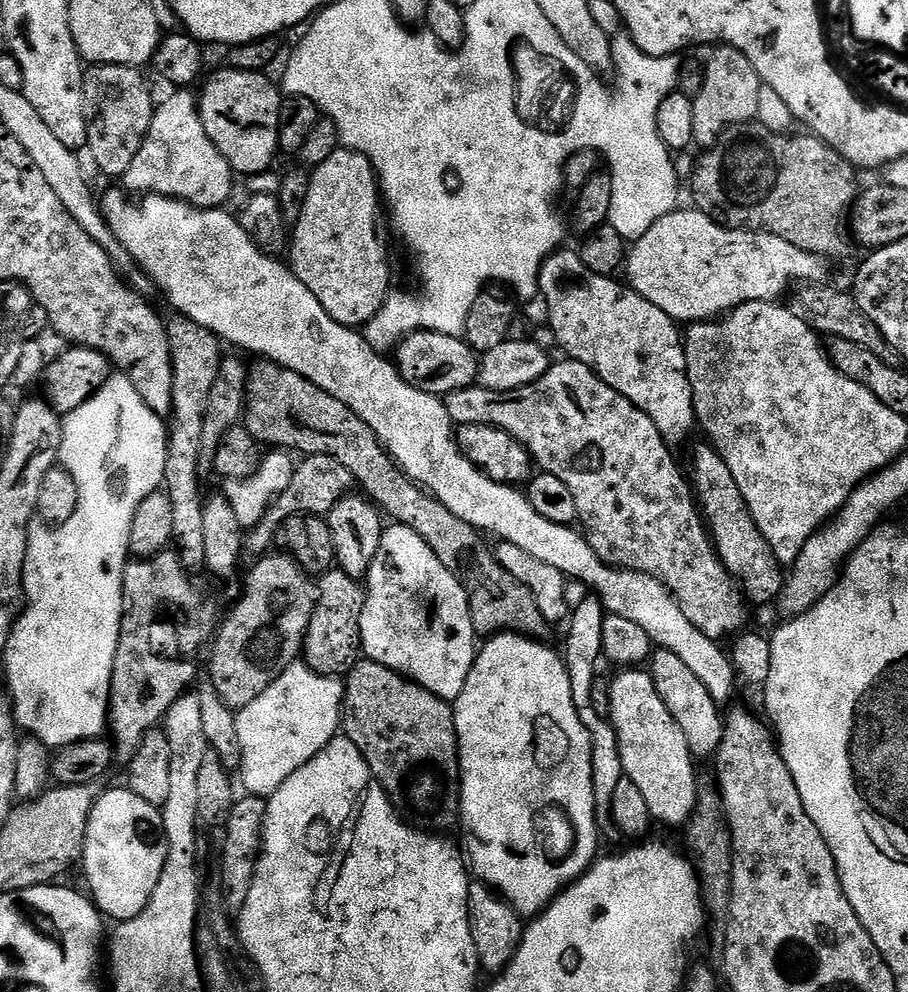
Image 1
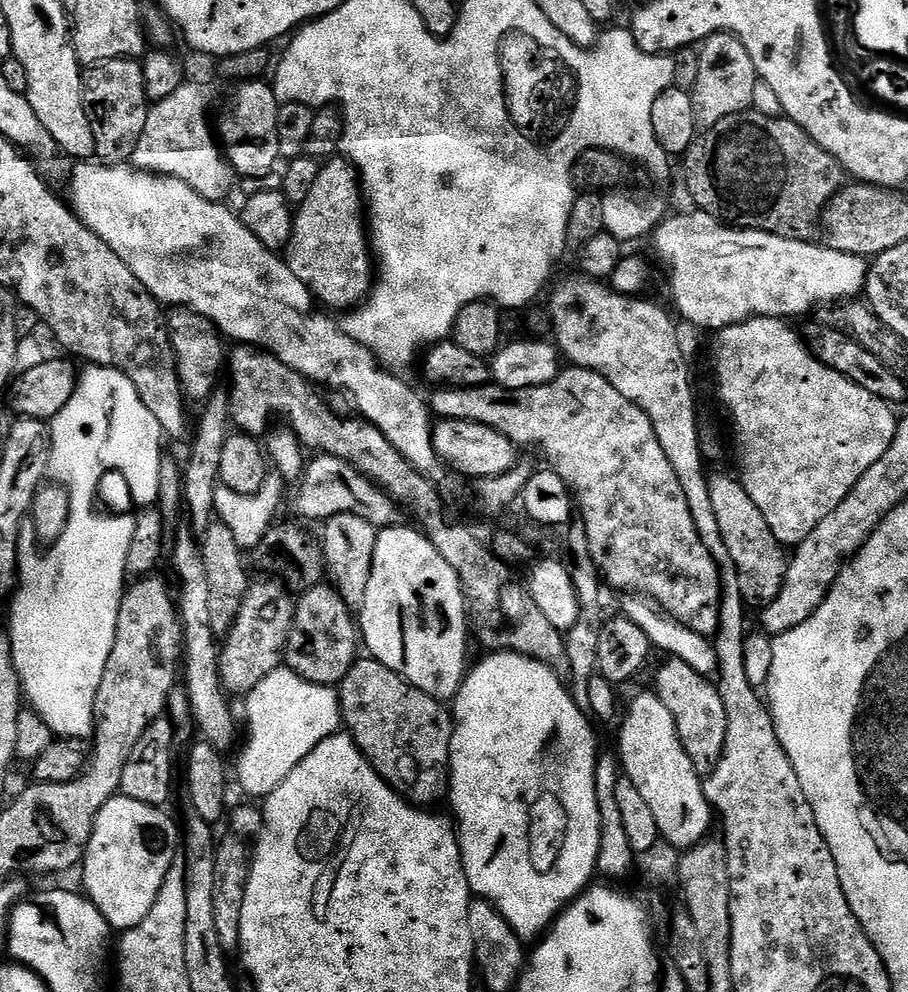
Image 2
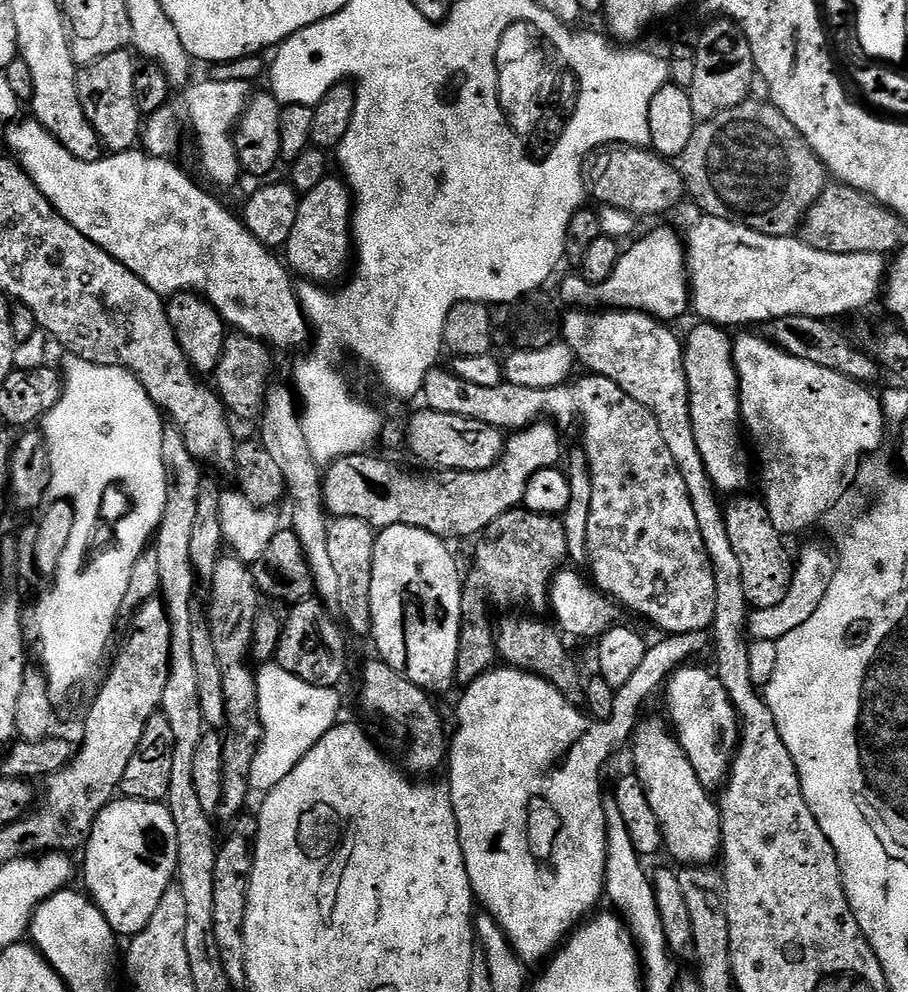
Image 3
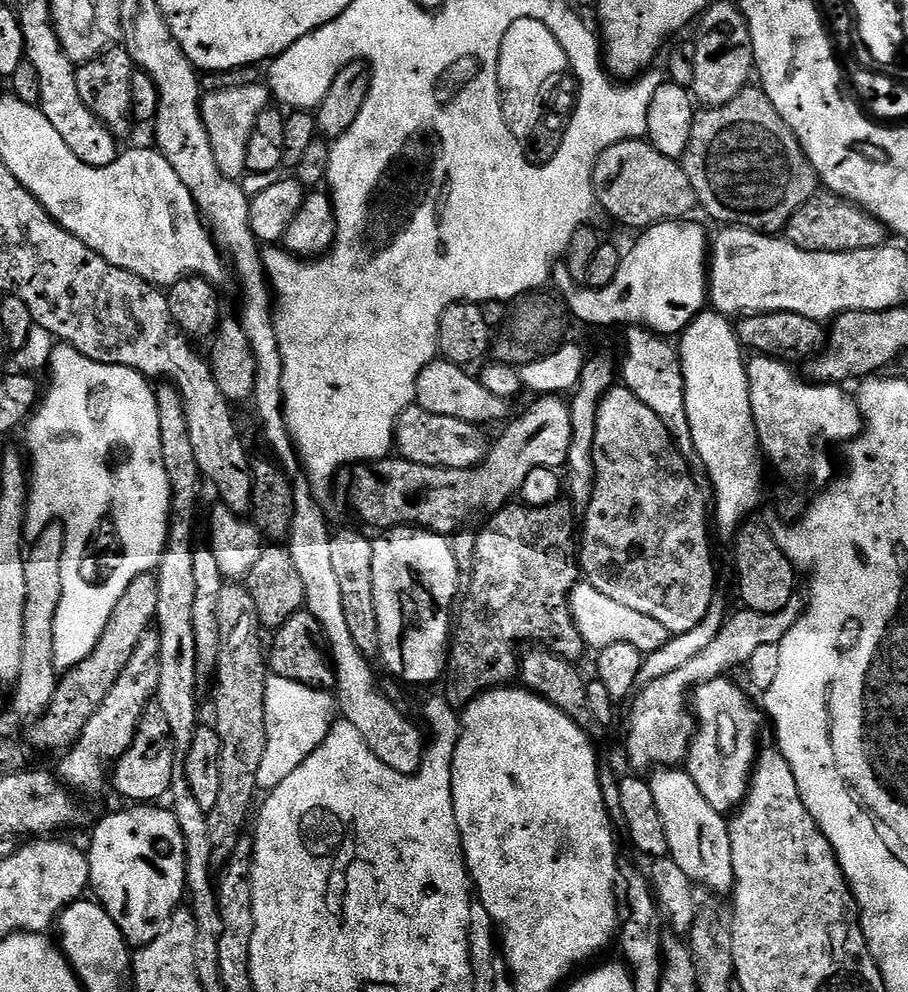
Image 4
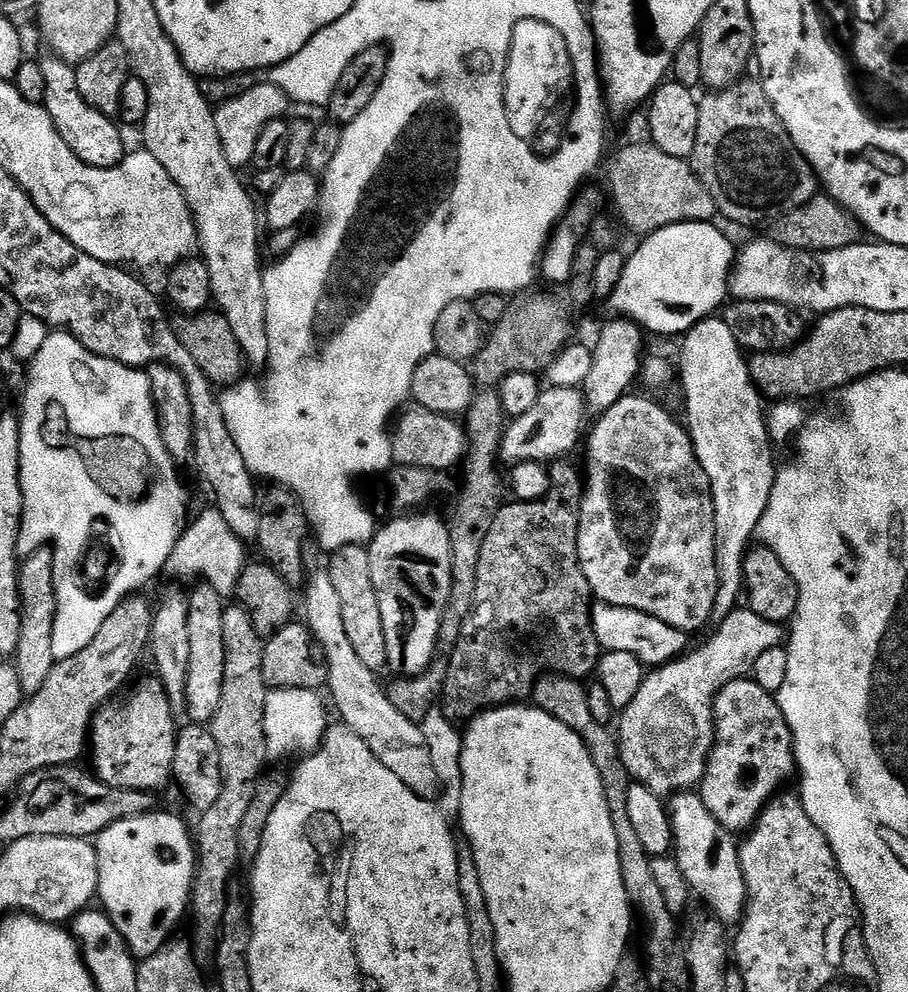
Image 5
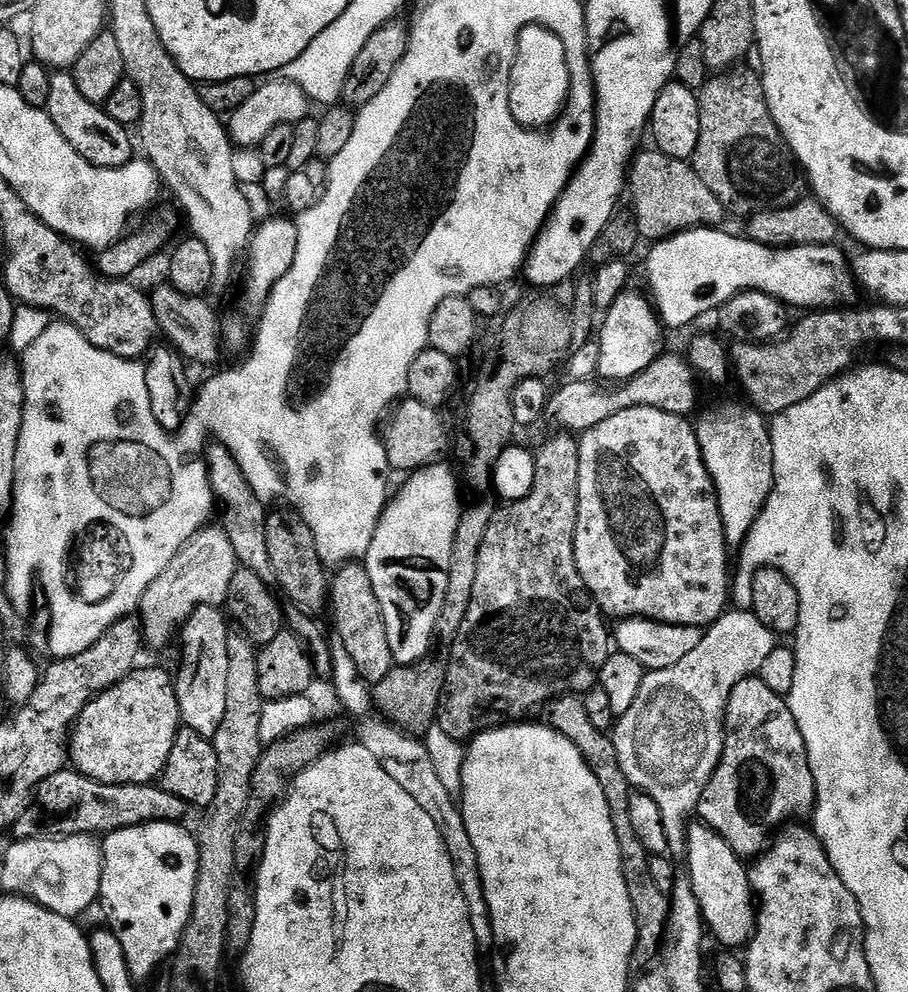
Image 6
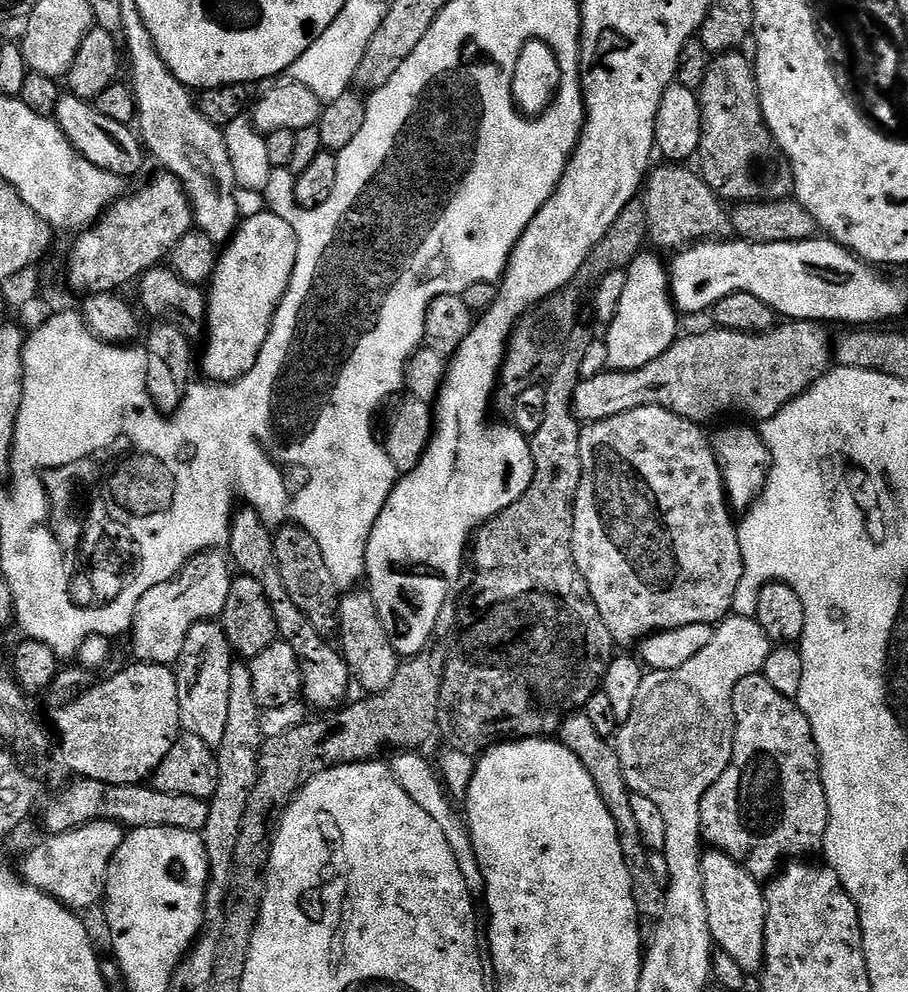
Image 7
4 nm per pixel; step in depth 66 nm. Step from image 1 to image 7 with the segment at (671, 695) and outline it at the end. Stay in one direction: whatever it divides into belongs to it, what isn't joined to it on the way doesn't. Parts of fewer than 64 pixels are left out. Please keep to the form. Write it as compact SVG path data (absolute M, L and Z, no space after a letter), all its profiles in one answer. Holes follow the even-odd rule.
M763 674L742 678L742 682L734 686L732 709L736 733L730 766L726 766L722 778L718 778L702 798L700 830L715 851L725 852L737 860L752 876L768 878L785 858L808 858L811 852L819 853L823 849L828 803L820 777L820 755L810 722L799 703L791 696L778 694Z

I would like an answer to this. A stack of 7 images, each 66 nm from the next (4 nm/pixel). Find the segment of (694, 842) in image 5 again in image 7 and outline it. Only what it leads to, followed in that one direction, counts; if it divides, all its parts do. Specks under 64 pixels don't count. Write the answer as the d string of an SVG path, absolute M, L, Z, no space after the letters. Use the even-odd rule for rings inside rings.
M708 850L700 857L702 862L702 890L706 898L706 918L710 922L710 934L715 947L726 950L745 974L759 973L764 964L764 931L768 907L764 901L764 888L757 877L747 872L744 866L725 852Z

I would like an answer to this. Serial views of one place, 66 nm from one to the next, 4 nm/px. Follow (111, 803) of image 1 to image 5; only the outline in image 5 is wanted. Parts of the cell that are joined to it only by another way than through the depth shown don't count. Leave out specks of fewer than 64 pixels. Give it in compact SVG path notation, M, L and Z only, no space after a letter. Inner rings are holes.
M153 810L142 814L141 816L135 816L134 818L126 818L122 822L114 822L114 826L110 826L106 830L102 830L100 835L95 837L94 840L96 846L96 858L98 862L98 900L101 904L103 911L107 912L108 917L114 922L114 926L118 930L118 934L122 934L122 938L126 942L126 946L130 949L133 957L143 958L154 953L167 943L169 938L173 935L172 932L180 924L180 919L185 919L186 913L190 908L190 897L192 895L192 878L196 875L196 850L194 847L194 836L178 817L172 812L159 812L159 810Z

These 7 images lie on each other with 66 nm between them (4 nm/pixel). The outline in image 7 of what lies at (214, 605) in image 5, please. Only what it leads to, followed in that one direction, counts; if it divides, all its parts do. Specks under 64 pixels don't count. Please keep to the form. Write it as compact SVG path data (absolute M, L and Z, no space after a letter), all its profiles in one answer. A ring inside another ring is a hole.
M216 620L198 622L186 634L186 646L174 665L178 682L178 710L183 731L202 738L214 750L226 735L226 721L230 707L230 670L234 653L226 638L226 630Z

